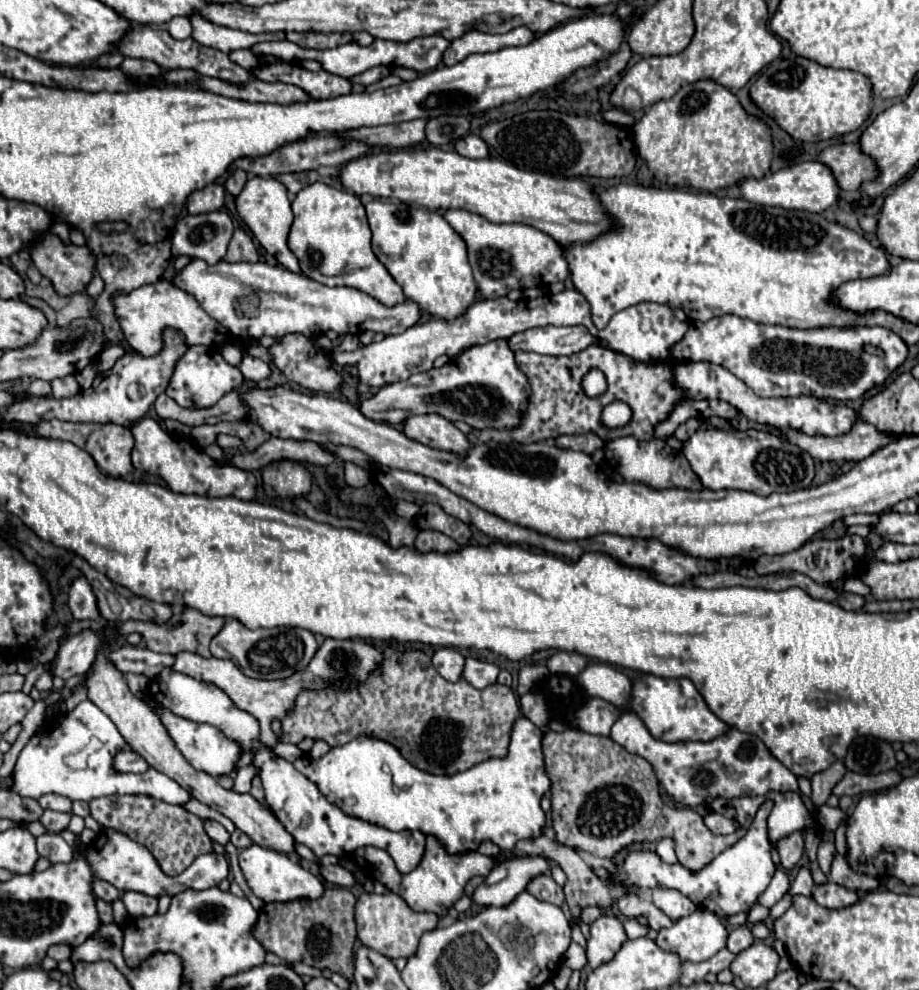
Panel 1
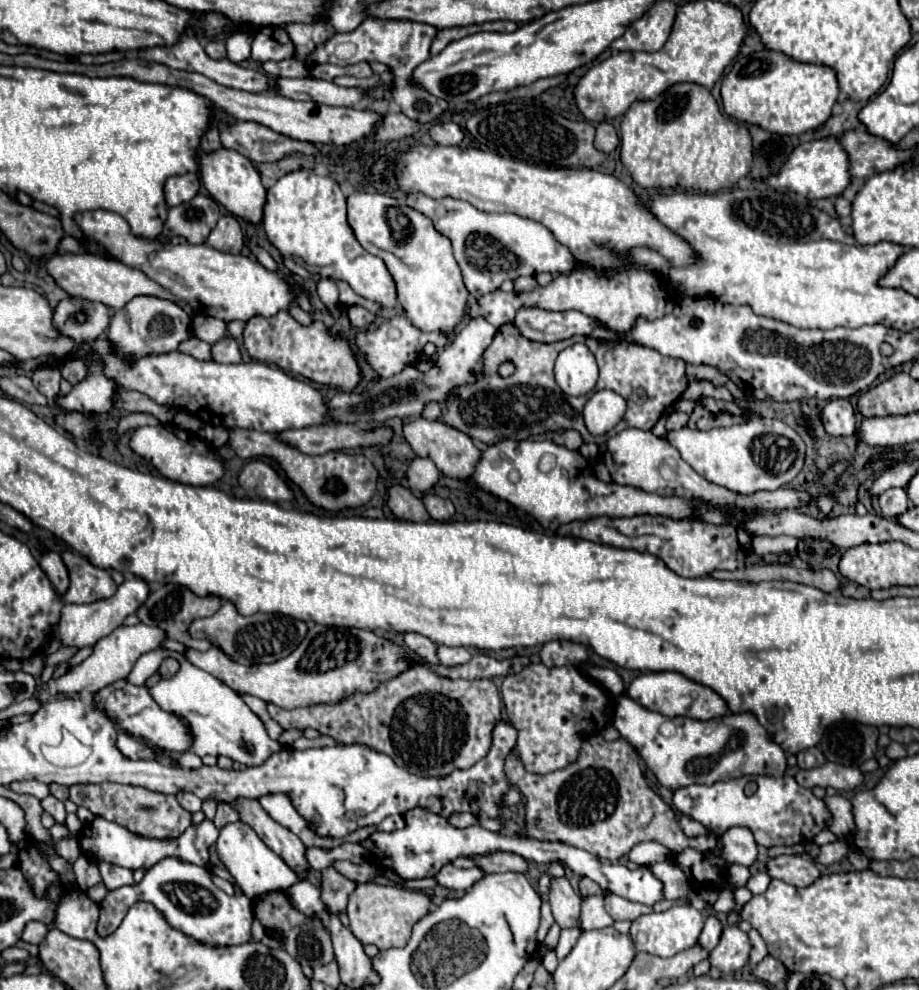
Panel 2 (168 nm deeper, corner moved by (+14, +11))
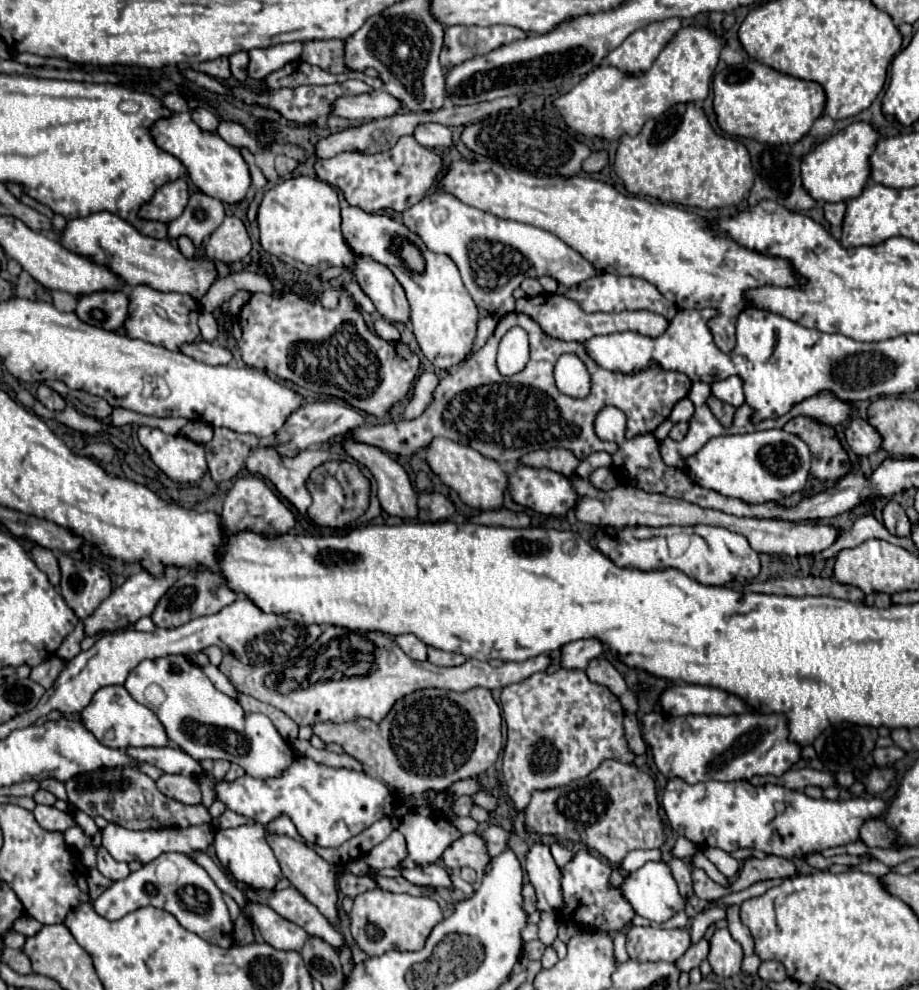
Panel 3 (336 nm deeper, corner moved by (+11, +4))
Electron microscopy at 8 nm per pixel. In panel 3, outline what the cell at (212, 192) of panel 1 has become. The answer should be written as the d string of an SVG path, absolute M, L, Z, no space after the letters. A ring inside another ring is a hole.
M177 179L159 187L151 197L151 201L143 203L143 207L139 209L139 217L169 223L175 217L179 217L179 213L183 213L187 201L189 201L189 187L183 179Z

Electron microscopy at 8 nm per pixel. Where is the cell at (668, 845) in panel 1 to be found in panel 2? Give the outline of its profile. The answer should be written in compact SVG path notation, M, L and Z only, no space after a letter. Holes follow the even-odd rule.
M638 842L630 854L628 854L630 862L636 862L640 866L650 866L654 862L664 862L670 858L670 852L666 846L662 846L660 842Z

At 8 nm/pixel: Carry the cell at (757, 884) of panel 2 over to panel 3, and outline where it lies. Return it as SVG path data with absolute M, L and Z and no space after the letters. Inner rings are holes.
M697 851L693 857L691 857L691 865L693 867L699 867L699 869L703 869L713 881L717 881L717 883L721 883L721 885L727 885L729 881L727 881L727 877L701 853L701 851Z

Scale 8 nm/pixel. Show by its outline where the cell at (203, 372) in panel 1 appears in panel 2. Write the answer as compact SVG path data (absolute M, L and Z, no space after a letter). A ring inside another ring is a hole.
M190 336L188 340L180 342L178 352L188 354L188 356L192 356L192 358L196 358L196 360L202 360L202 362L212 360L212 346L210 346L208 342L202 342L202 340L196 338L196 336Z

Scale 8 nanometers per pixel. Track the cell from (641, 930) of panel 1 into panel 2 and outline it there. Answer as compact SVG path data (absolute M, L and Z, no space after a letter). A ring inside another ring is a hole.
M592 896L584 898L582 902L582 916L580 916L580 922L582 922L582 928L586 930L592 930L592 928L606 928L606 926L612 926L614 920L612 916L604 910L602 902L594 902Z

